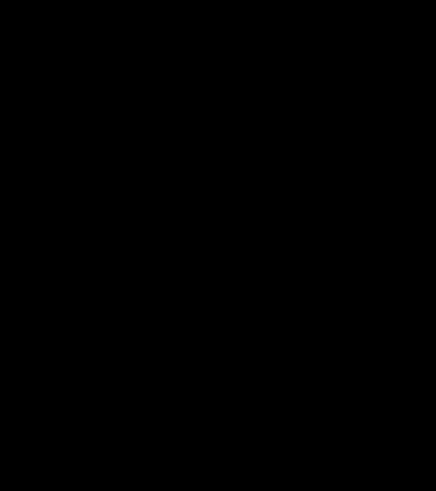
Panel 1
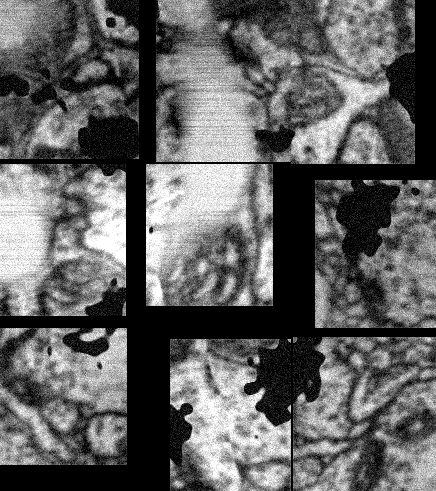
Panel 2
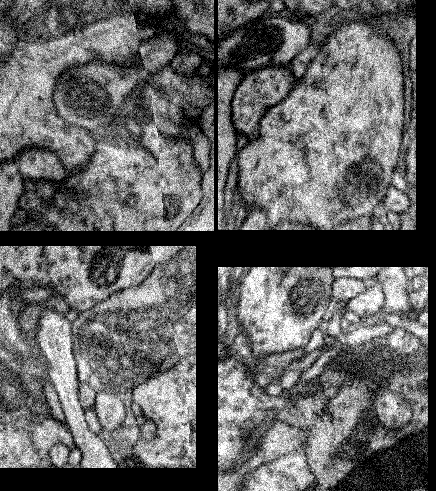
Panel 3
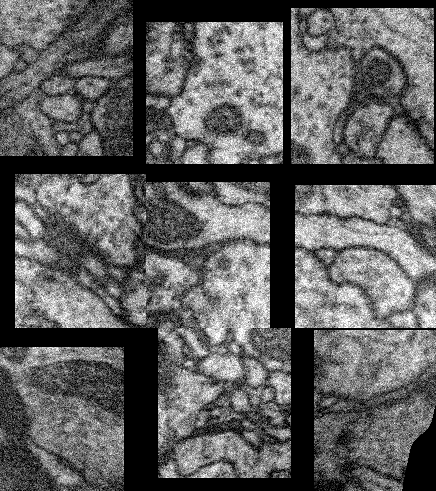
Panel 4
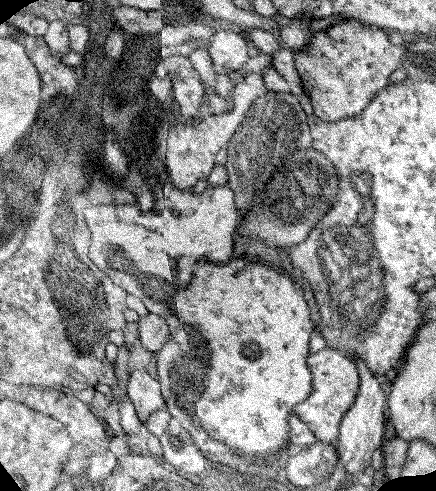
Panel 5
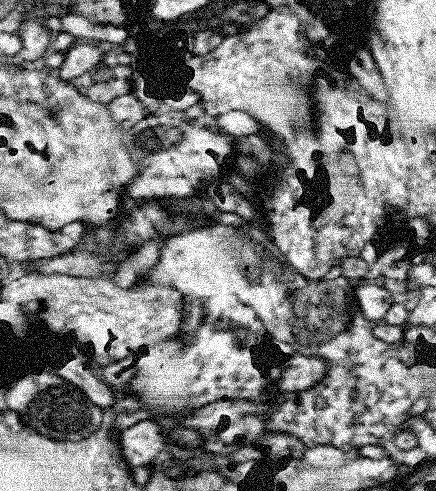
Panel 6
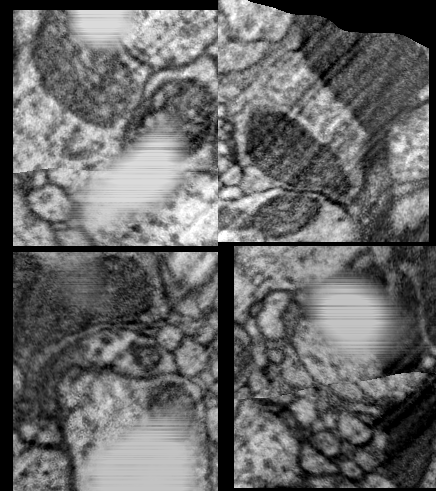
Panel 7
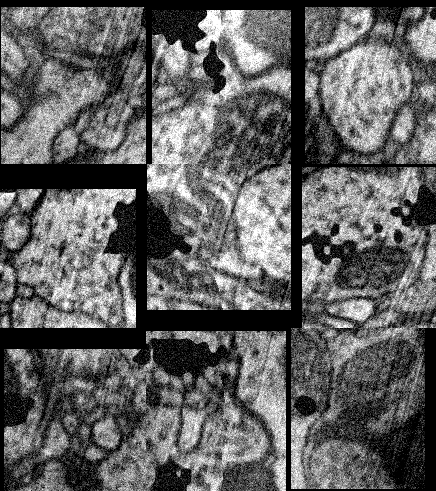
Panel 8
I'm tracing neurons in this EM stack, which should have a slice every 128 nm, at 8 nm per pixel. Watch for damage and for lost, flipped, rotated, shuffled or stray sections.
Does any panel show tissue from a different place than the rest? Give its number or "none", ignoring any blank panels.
none

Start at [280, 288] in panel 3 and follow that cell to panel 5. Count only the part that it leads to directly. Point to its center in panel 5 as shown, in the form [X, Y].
[160, 258]

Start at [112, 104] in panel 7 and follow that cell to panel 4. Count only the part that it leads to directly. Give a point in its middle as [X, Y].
[239, 56]

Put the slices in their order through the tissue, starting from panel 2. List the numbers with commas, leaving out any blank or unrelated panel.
2, 8, 7, 5, 4, 3, 6

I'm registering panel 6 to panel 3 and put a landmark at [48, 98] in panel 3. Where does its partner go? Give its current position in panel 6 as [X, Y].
[74, 435]

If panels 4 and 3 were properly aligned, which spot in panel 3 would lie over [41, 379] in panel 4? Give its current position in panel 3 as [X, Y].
[361, 426]

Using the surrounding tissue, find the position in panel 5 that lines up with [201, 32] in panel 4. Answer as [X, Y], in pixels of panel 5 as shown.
[394, 97]

